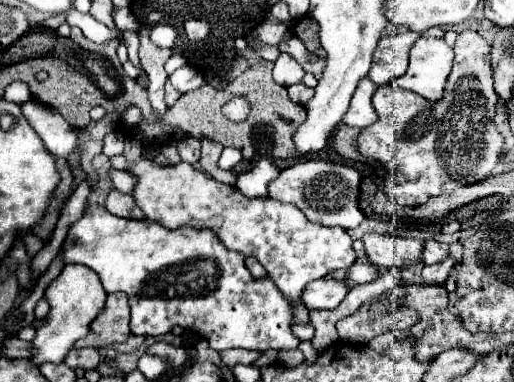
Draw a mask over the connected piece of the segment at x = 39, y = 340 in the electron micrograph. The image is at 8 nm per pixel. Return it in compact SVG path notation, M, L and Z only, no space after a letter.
M76 263L64 265L62 273L48 285L44 297L50 303L50 313L48 313L46 323L38 329L32 341L36 347L36 355L32 357L32 361L36 365L42 365L46 361L62 363L66 353L72 349L74 341L86 337L84 333L88 331L90 321L94 321L96 313L100 313L102 305L106 303L106 291L102 289L98 275L90 271L90 267L76 265Z

